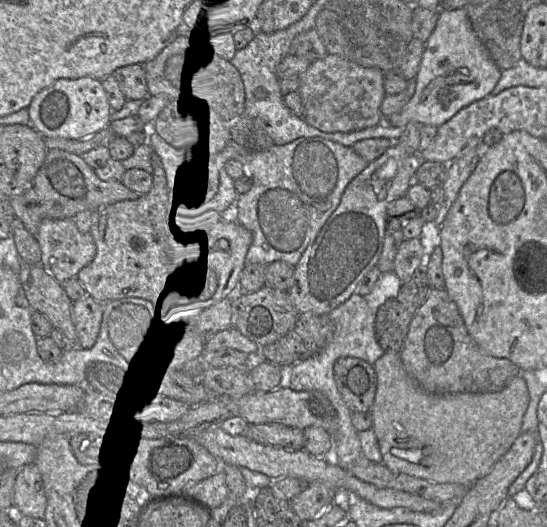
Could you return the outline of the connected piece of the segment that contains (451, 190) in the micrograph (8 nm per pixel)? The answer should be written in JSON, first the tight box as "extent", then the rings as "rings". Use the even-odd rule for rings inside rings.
{"extent":[434,138,482,225],"rings":[[[471,138],[461,153],[448,164],[448,177],[442,185],[443,198],[434,220],[437,225],[442,225],[462,185],[475,169],[482,153],[481,142],[480,138]]]}

